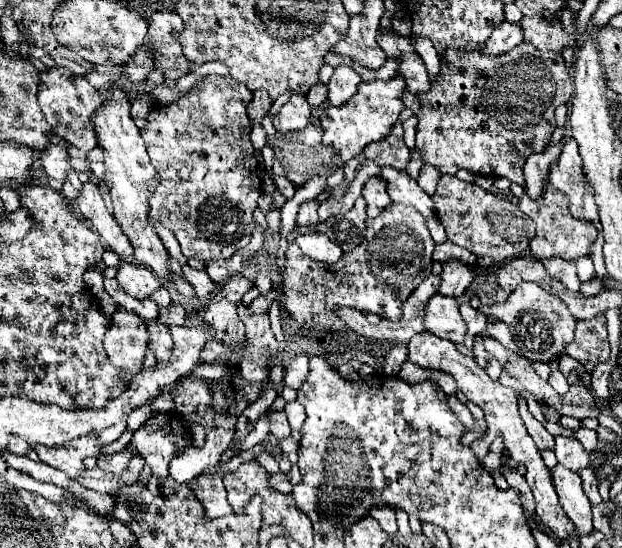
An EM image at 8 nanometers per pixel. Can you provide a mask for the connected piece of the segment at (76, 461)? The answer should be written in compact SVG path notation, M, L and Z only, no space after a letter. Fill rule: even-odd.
M88 435L88 439L78 439L76 443L70 443L68 447L44 447L44 445L36 445L36 443L30 447L38 453L42 463L64 471L72 479L78 479L84 473L82 459L101 452L94 435Z

